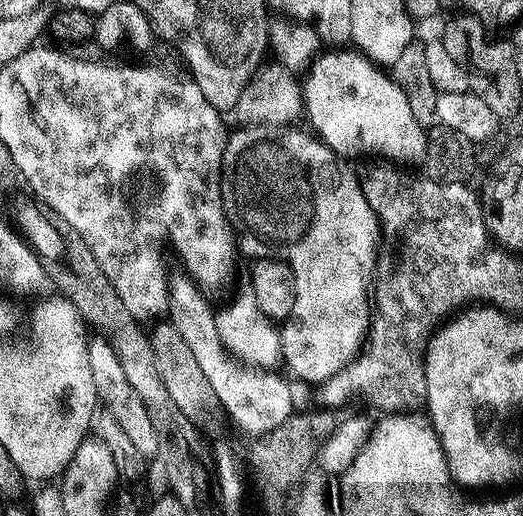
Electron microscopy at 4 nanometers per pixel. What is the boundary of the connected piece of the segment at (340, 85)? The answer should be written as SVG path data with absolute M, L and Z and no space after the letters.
M347 46L320 51L302 77L301 87L305 116L311 119L310 127L314 135L328 144L337 155L344 158L375 156L371 158L382 158L399 166L422 165L426 161L428 133L413 118L413 110L409 110L409 98L405 98L401 86L397 86L392 76L362 52Z

